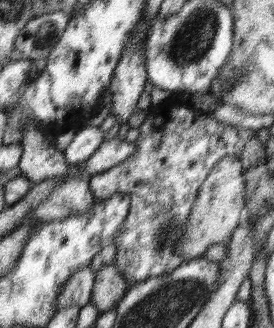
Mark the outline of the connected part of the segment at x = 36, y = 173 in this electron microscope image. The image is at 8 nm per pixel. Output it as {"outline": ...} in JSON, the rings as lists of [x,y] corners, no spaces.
{"outline":[[[33,119],[27,121],[22,131],[21,145],[24,145],[21,161],[17,165],[22,176],[34,183],[40,183],[56,175],[79,175],[79,165],[68,165],[63,151],[52,146]]]}

